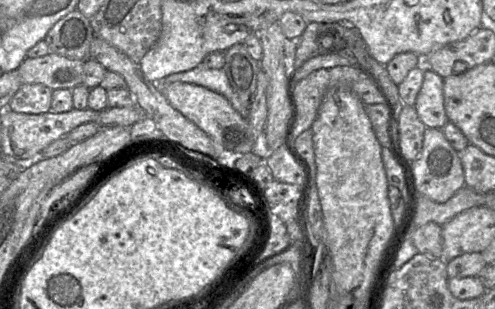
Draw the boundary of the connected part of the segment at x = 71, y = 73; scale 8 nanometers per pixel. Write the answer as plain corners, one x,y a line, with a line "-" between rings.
55,53
27,57
17,68
23,84
44,84
52,90
72,90
82,84
84,60
70,59

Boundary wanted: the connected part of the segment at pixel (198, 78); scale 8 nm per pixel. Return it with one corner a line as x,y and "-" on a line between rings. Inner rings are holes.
201,62
197,67
185,72
171,74
157,84
171,84
174,82
196,84
221,94
248,122
249,107
243,105
237,94
233,91
223,69
209,69

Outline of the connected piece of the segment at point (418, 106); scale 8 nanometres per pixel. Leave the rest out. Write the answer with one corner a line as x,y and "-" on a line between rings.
425,68
414,108
427,128
442,129
449,121
444,108
443,82
444,79
439,74

